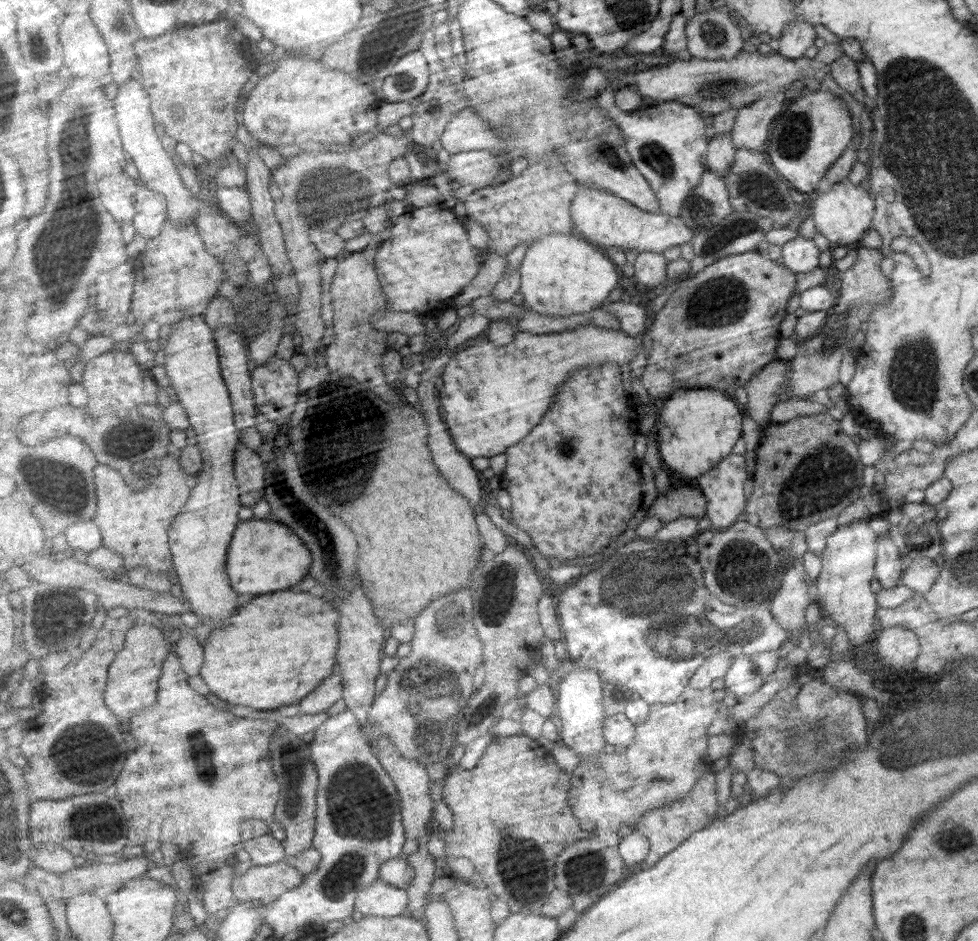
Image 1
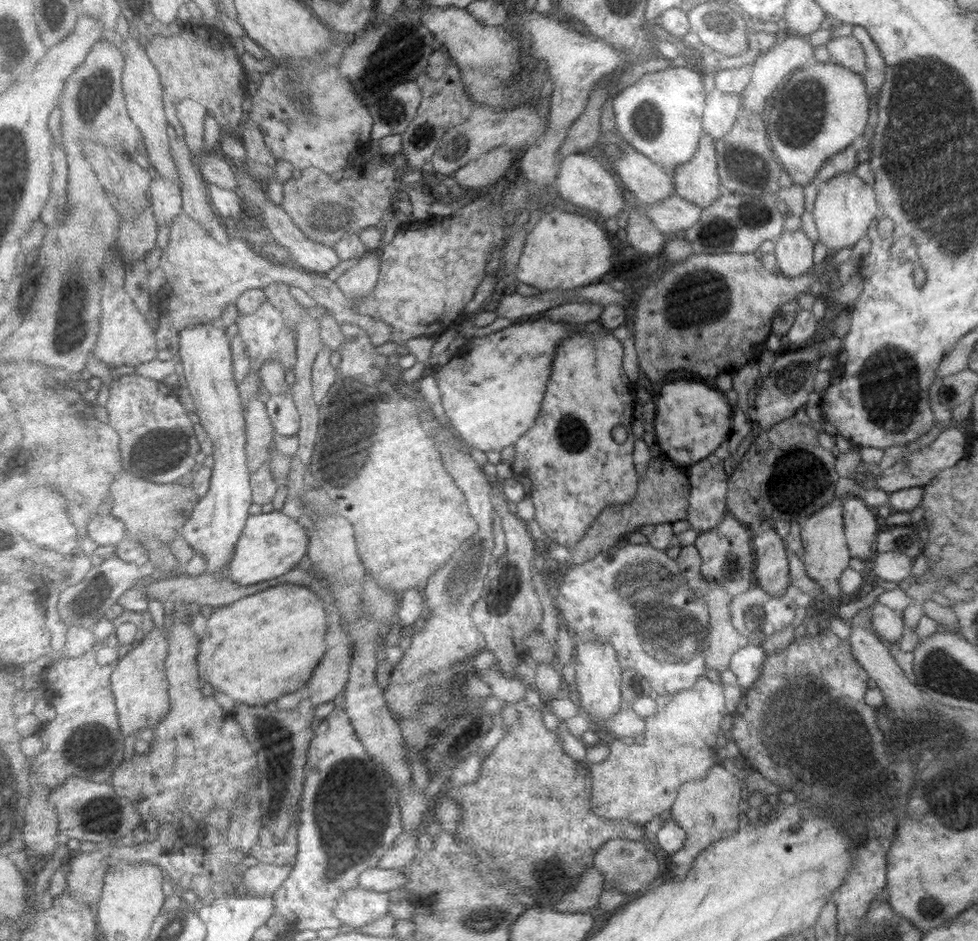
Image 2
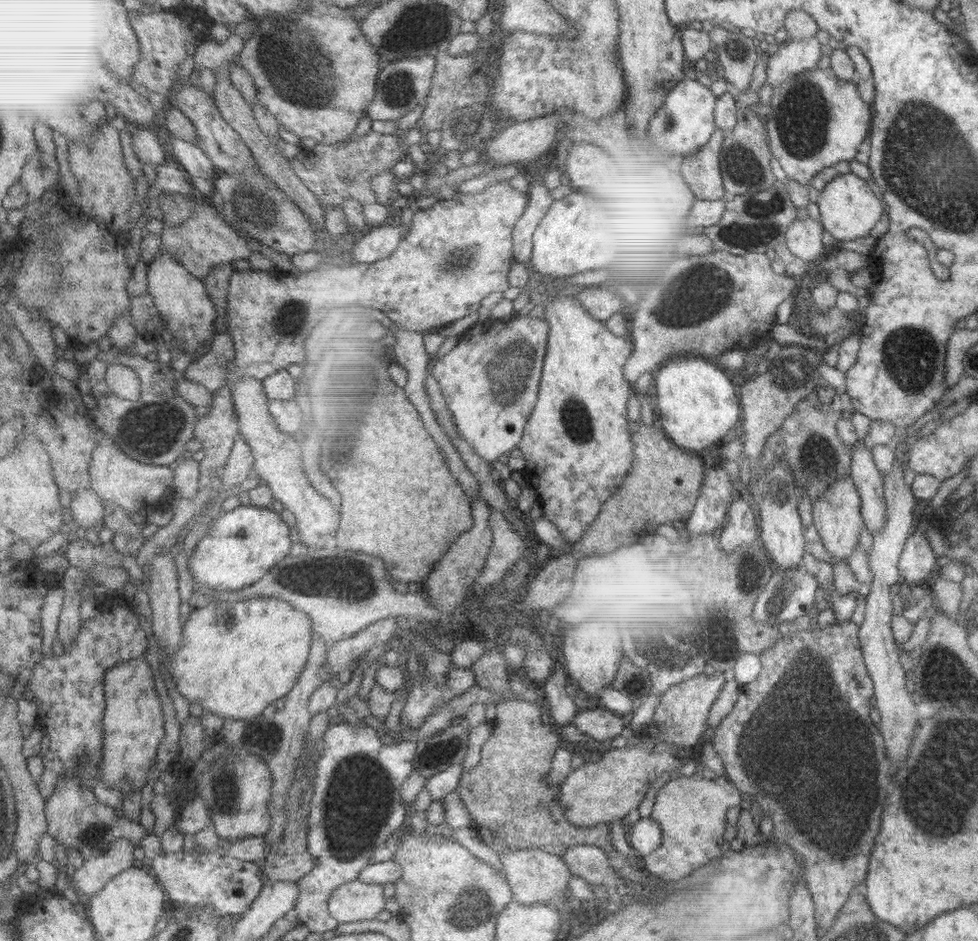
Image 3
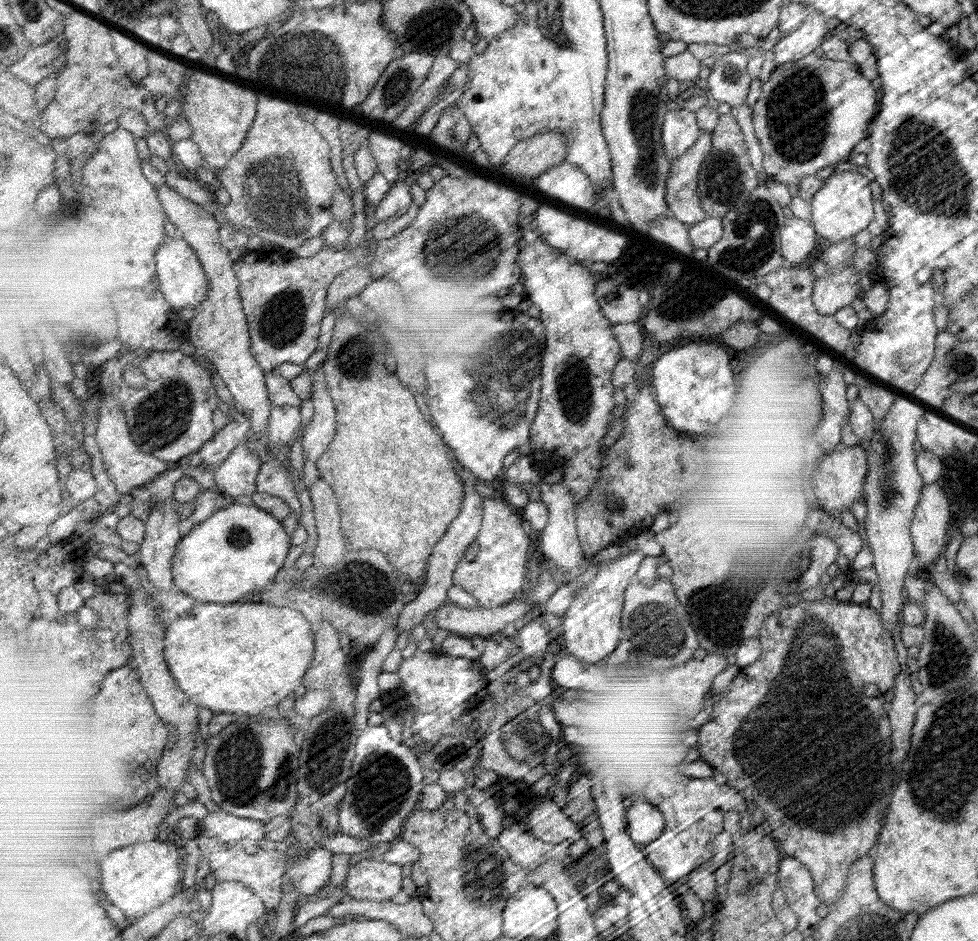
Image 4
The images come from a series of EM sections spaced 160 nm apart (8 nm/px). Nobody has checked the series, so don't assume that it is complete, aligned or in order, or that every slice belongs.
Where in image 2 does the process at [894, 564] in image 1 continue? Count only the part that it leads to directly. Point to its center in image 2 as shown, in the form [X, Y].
[860, 529]

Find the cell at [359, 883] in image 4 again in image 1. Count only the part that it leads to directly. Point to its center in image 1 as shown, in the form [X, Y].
[382, 901]

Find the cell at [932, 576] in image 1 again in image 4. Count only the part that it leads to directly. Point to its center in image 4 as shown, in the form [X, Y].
[929, 526]

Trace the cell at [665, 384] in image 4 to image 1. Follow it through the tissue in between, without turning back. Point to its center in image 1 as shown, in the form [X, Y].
[697, 430]

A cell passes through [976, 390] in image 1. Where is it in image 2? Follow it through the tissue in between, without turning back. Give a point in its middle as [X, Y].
[958, 388]

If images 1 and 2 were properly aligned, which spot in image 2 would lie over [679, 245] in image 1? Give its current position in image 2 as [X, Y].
[675, 230]

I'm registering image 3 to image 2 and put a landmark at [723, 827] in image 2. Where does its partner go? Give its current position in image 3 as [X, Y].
[698, 836]

